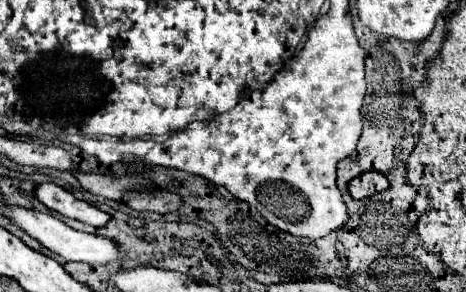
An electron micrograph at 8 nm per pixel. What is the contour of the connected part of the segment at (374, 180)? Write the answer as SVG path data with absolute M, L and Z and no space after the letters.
M363 172L361 176L357 176L349 182L349 192L355 200L361 200L365 196L383 192L387 186L389 186L389 182L381 172Z

